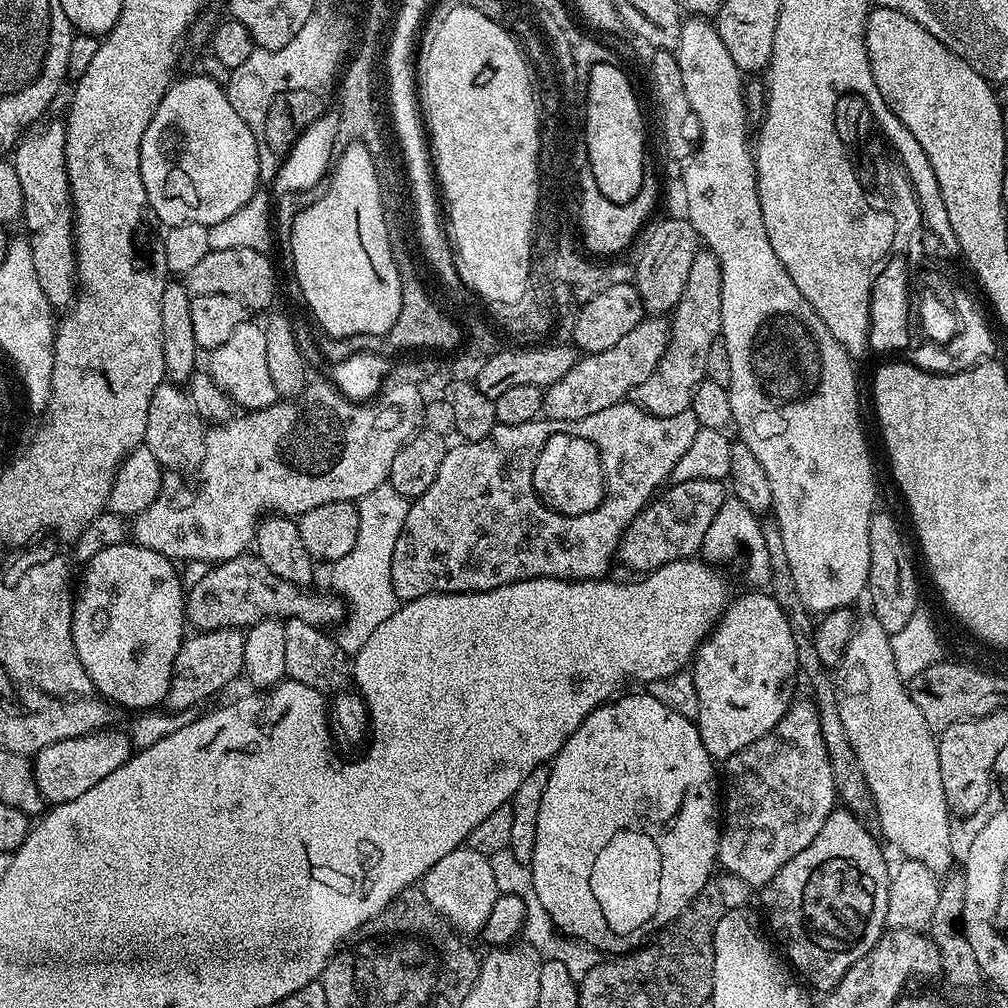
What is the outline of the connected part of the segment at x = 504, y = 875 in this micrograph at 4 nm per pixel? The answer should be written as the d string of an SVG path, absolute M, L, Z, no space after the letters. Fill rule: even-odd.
M506 847L498 850L498 854L489 856L488 861L490 862L490 870L494 870L494 882L498 886L498 890L503 895L517 896L524 900L526 914L524 915L523 939L530 946L534 946L534 950L538 950L538 954L544 960L562 962L562 966L566 966L566 970L570 970L570 974L577 982L583 980L587 972L594 970L597 964L601 963L601 953L588 944L583 944L580 940L564 935L556 927L550 914L546 914L546 906L542 906L542 902L538 902L538 894L534 890L534 882L532 881L531 867L528 864L518 862L518 858L514 858L511 848Z

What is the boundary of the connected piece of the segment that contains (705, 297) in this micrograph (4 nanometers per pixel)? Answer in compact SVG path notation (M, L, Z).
M701 250L696 253L694 266L690 266L690 278L686 280L686 290L682 290L682 298L678 306L670 313L670 327L672 333L666 346L666 354L662 354L662 362L658 362L658 370L642 382L632 391L631 399L640 407L645 408L650 414L655 416L673 416L689 411L692 407L694 390L706 379L708 367L706 358L710 358L710 346L721 339L720 327L722 326L722 270L720 260L709 250Z

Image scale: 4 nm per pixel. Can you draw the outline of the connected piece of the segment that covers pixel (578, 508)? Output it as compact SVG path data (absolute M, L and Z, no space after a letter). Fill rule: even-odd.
M556 432L536 456L532 481L541 500L555 512L561 512L563 516L592 512L604 497L604 471L600 465L600 451L595 444L586 442L586 438Z

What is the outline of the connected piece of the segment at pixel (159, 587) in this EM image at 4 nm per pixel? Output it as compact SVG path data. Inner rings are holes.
M135 542L110 546L87 561L84 581L79 581L72 606L72 633L78 660L86 670L93 689L105 701L124 708L152 710L163 705L172 685L178 650L186 639L186 588L177 565L167 556Z

